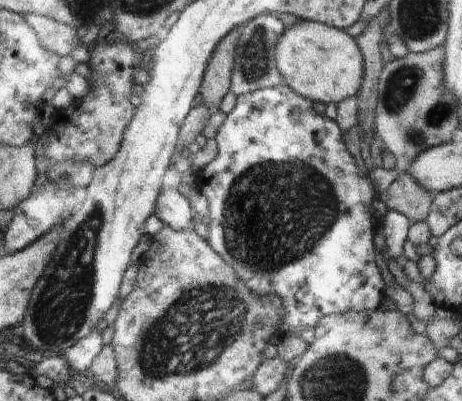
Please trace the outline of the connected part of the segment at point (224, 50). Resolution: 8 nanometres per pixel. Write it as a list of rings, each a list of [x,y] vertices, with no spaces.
[[[235,28],[217,43],[203,74],[199,101],[214,110],[220,106],[225,94],[230,92],[237,38],[239,38],[239,30]]]

